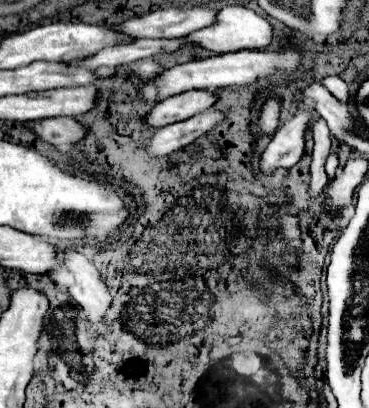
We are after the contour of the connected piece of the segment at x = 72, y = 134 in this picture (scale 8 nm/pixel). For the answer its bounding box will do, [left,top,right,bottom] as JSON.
[25,118,85,146]

